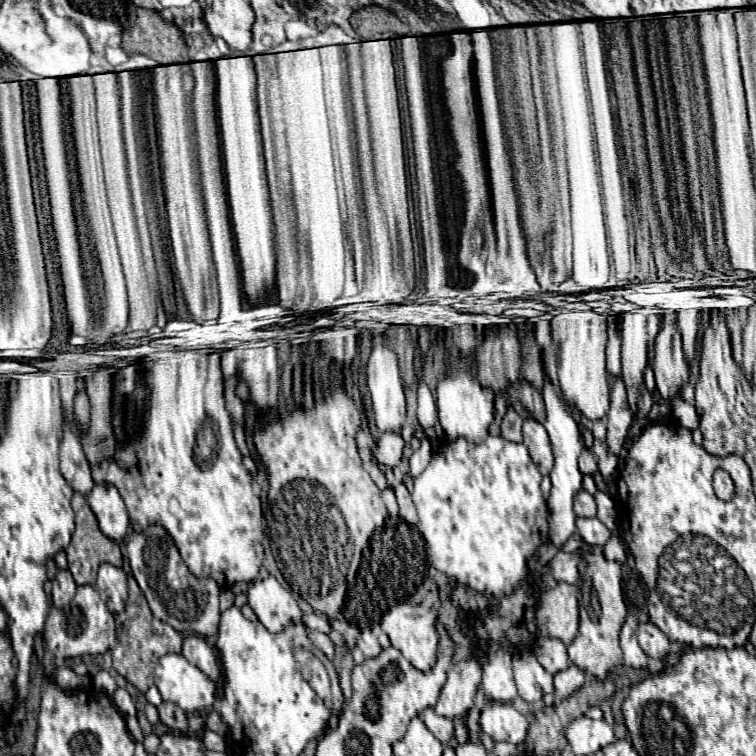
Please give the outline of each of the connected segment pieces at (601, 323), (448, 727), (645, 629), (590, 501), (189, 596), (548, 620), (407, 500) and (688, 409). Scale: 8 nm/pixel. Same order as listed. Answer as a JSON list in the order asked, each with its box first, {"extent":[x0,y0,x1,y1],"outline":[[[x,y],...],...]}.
[{"extent":[551,311,609,419],"outline":[[[561,311],[551,319],[551,335],[557,345],[557,373],[563,399],[587,419],[603,419],[609,411],[609,378],[605,369],[607,319],[595,311]]]},{"extent":[423,709,453,745],"outline":[[[425,709],[425,711],[423,711],[423,723],[427,725],[427,729],[429,729],[443,745],[453,737],[453,721],[435,715],[433,709]]]},{"extent":[637,623,669,661],"outline":[[[653,623],[639,625],[637,627],[637,639],[639,639],[639,645],[647,657],[657,659],[657,661],[665,661],[665,657],[669,655],[669,639]]]},{"extent":[575,491,597,517],"outline":[[[579,491],[577,499],[575,499],[575,513],[579,517],[595,517],[597,515],[597,507],[595,507],[595,499],[593,495],[589,495],[587,491]]]},{"extent":[127,525,219,637],"outline":[[[151,525],[141,533],[133,533],[127,543],[127,555],[135,581],[147,597],[151,613],[175,631],[193,631],[211,637],[219,627],[219,585],[213,579],[197,579],[183,563],[173,539],[161,525]]]},{"extent":[537,583,579,645],"outline":[[[559,583],[551,591],[543,591],[537,603],[539,637],[553,637],[569,645],[579,627],[577,587]]]},{"extent":[395,485,417,525],"outline":[[[397,485],[395,489],[395,495],[397,495],[397,503],[399,503],[399,515],[409,523],[409,525],[415,525],[417,523],[417,509],[413,507],[413,501],[411,501],[411,495],[409,491],[405,489],[405,485]]]},{"extent":[671,397,699,431],"outline":[[[677,397],[677,399],[671,401],[671,407],[673,407],[673,415],[677,417],[677,421],[683,427],[687,427],[691,431],[699,427],[699,415],[697,415],[697,411],[695,411],[695,407],[691,403],[687,403],[687,401]]]}]

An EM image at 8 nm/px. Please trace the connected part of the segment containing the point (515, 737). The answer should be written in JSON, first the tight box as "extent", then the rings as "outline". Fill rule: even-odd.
{"extent":[479,701,529,745],"outline":[[[491,701],[481,711],[479,725],[487,735],[491,735],[493,741],[507,741],[519,745],[525,741],[529,721],[511,703]]]}

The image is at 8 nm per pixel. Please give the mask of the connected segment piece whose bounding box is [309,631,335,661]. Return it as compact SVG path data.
M309 631L309 639L313 641L313 645L315 645L317 649L321 649L321 651L325 653L325 657L327 657L329 661L333 661L333 657L335 657L335 645L333 645L333 641L331 641L325 633Z

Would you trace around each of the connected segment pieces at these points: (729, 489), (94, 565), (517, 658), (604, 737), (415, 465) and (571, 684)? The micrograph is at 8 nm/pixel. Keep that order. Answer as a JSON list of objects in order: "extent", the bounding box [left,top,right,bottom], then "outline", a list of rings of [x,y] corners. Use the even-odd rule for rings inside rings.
[{"extent":[713,469,735,501],"outline":[[[723,469],[715,471],[715,475],[713,475],[713,487],[715,487],[715,495],[721,501],[729,501],[733,497],[735,485],[733,485],[733,479],[727,475],[727,471],[723,471]]]},{"extent":[65,493,121,585],"outline":[[[75,493],[71,499],[71,506],[75,511],[75,531],[69,546],[65,549],[68,561],[68,569],[73,573],[73,579],[77,585],[93,585],[97,579],[97,569],[103,561],[109,561],[115,567],[121,567],[121,551],[119,545],[111,539],[107,539],[97,525],[97,519],[91,511],[91,507],[87,505],[85,497],[81,493]]]},{"extent":[513,653,553,703],"outline":[[[513,653],[513,673],[519,697],[533,703],[545,694],[553,693],[553,675],[547,673],[533,653]],[[534,685],[540,690],[534,691]]]},{"extent":[565,717,615,755],"outline":[[[589,717],[575,719],[567,729],[565,737],[577,755],[595,755],[601,747],[615,743],[615,735],[611,725],[607,725],[603,719],[595,721]]]},{"extent":[409,439,431,477],"outline":[[[423,439],[421,447],[409,459],[409,475],[419,477],[423,473],[423,469],[429,465],[429,461],[431,461],[431,445],[427,439]]]},{"extent":[555,665,585,701],"outline":[[[569,665],[569,669],[555,675],[555,697],[559,701],[571,697],[583,683],[585,683],[585,673],[579,667]]]}]

